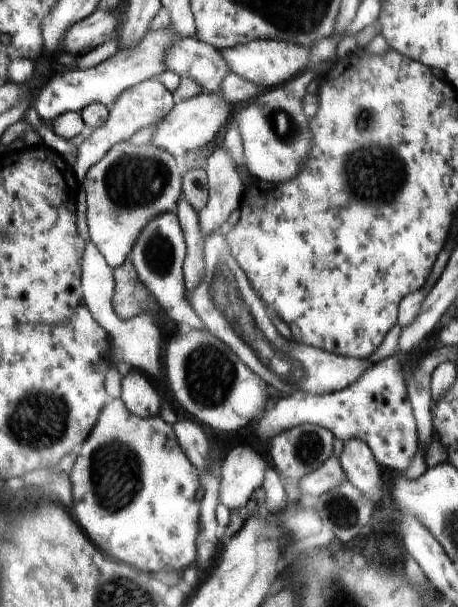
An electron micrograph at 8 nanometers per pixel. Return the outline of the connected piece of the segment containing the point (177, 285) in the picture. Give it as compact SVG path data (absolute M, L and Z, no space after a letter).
M167 211L158 214L143 227L129 259L137 269L138 277L146 286L146 289L155 297L157 303L165 310L165 313L179 327L181 332L189 332L191 329L203 328L203 323L198 319L197 313L188 302L185 260L187 255L187 244L185 233L182 231L181 223L175 211Z

